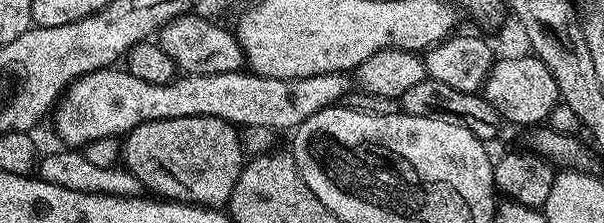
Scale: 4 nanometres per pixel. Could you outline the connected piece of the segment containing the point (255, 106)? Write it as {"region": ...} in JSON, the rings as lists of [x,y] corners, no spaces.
{"region":[[[109,67],[93,73],[82,75],[73,81],[60,95],[60,100],[54,106],[50,121],[56,124],[56,133],[63,144],[68,147],[83,147],[94,143],[94,139],[120,137],[127,135],[136,125],[158,119],[178,119],[179,117],[217,117],[231,125],[243,127],[270,127],[277,131],[294,131],[310,115],[323,109],[333,108],[343,102],[344,96],[350,92],[350,77],[348,73],[327,73],[326,75],[310,75],[294,79],[274,79],[263,77],[251,71],[239,73],[211,73],[210,75],[180,75],[166,83],[146,82],[135,78],[124,67]]]}

